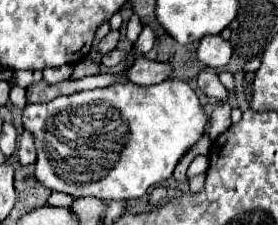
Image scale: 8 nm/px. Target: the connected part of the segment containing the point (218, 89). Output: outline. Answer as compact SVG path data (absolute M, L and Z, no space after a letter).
M200 70L198 72L198 86L206 96L214 96L214 98L218 98L222 102L228 100L228 90L218 80L216 70Z

